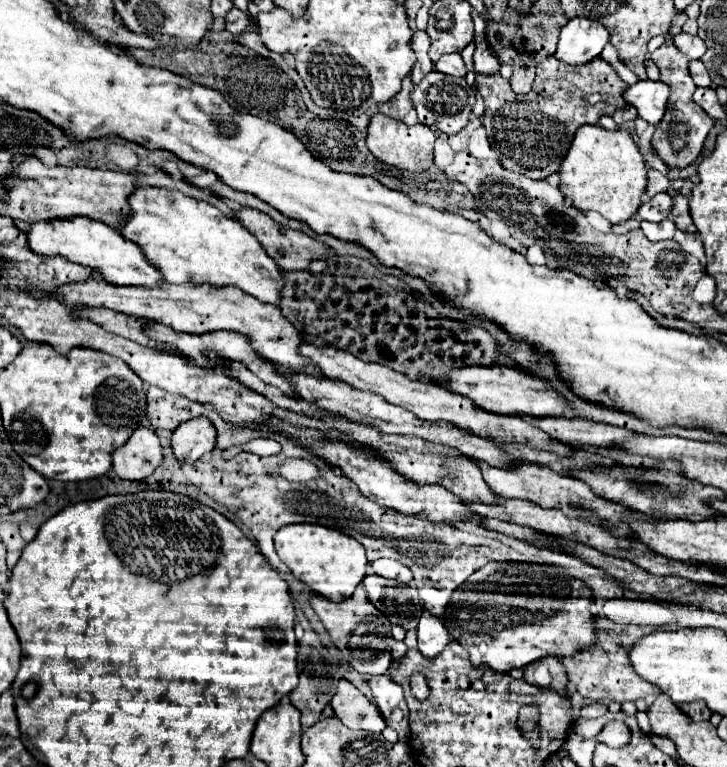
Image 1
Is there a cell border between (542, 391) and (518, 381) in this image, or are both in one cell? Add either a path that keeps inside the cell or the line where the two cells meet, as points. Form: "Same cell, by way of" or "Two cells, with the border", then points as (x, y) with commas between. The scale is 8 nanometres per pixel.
Same cell, by way of (535, 396)

